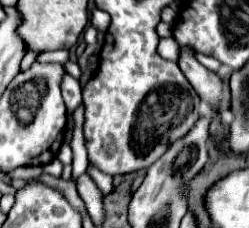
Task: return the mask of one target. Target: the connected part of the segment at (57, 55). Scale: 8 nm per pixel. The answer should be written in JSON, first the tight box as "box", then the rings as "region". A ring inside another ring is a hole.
{"box":[36,50,68,64],"region":[[[54,50],[54,52],[44,52],[44,54],[38,54],[36,62],[58,62],[58,64],[64,64],[68,60],[68,50]]]}

